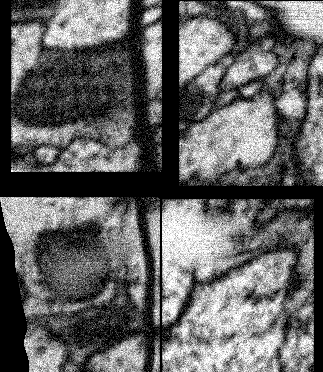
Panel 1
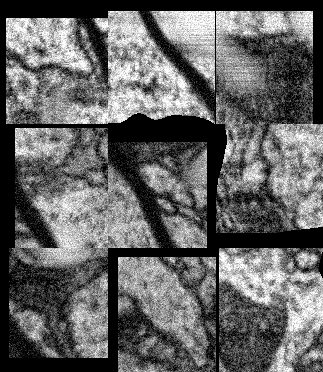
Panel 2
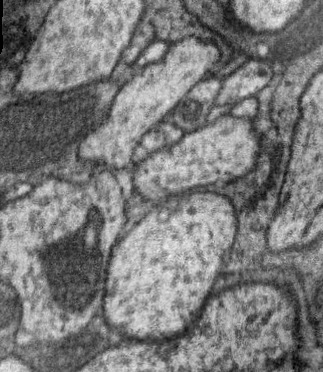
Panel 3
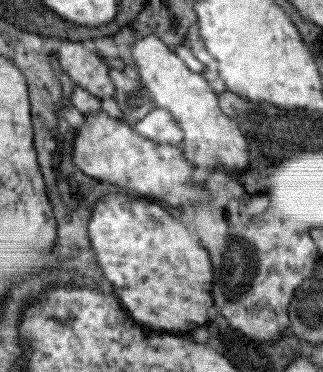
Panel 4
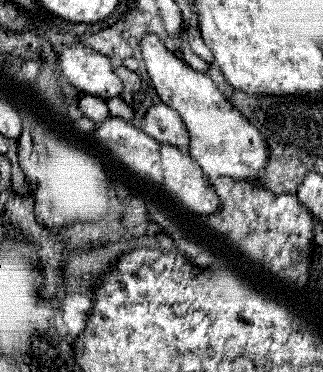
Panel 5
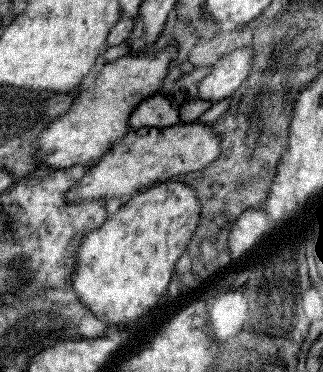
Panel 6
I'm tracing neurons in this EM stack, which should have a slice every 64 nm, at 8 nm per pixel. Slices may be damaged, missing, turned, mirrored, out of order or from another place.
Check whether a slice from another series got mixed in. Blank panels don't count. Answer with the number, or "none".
none

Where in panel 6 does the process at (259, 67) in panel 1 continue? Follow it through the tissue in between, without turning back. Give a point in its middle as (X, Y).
(231, 72)

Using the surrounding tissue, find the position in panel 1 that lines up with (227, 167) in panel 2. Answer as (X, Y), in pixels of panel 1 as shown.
(307, 343)

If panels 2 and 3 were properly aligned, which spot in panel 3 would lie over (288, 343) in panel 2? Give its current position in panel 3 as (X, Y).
(29, 277)

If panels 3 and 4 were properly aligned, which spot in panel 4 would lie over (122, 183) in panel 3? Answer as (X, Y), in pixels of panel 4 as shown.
(196, 179)

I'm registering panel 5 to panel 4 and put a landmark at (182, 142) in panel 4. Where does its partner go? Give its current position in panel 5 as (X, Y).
(182, 149)

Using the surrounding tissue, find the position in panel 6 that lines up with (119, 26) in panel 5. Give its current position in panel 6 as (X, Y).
(210, 29)

